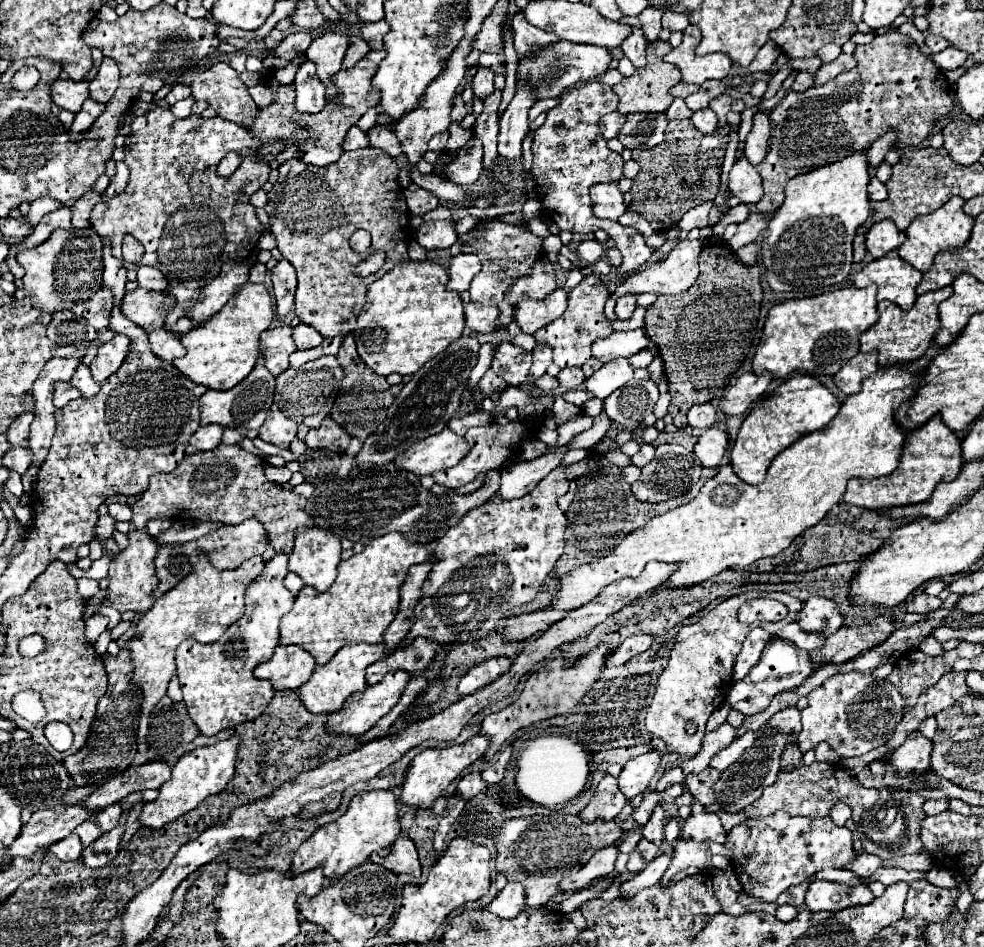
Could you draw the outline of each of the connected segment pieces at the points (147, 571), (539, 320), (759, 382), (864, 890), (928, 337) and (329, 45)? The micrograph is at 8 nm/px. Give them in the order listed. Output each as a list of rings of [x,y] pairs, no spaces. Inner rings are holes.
[[[131,531],[129,533],[129,547],[111,559],[109,587],[107,587],[105,601],[109,605],[113,605],[119,613],[125,613],[125,611],[145,613],[153,607],[153,603],[155,603],[153,591],[159,585],[159,579],[157,579],[157,573],[153,567],[153,555],[157,553],[157,547],[159,547],[159,543],[155,543],[151,535],[147,535],[143,531]]]
[[[557,289],[549,299],[535,301],[535,299],[523,299],[521,307],[515,313],[515,319],[521,321],[521,330],[525,334],[533,335],[537,330],[555,321],[563,315],[567,307],[567,295],[563,289]]]
[[[743,373],[737,383],[729,385],[719,401],[719,409],[725,415],[743,415],[751,403],[755,403],[769,387],[771,375],[757,377],[755,373]]]
[[[813,881],[805,907],[809,911],[841,911],[855,905],[867,905],[873,901],[873,893],[865,883],[833,883],[833,881]]]
[[[943,287],[935,293],[923,293],[917,297],[915,305],[909,311],[903,311],[891,301],[881,301],[879,303],[879,321],[863,331],[861,335],[861,353],[869,353],[873,349],[879,351],[879,367],[891,367],[891,365],[901,365],[901,363],[911,363],[933,345],[933,335],[937,333],[939,325],[939,313],[937,307],[941,301],[949,299],[953,295],[953,287]]]
[[[337,31],[323,33],[321,37],[313,39],[313,43],[307,49],[309,61],[317,65],[317,75],[325,83],[325,99],[333,101],[339,99],[341,91],[337,85],[333,85],[331,77],[341,69],[341,61],[345,57],[347,47],[347,35],[341,35]]]

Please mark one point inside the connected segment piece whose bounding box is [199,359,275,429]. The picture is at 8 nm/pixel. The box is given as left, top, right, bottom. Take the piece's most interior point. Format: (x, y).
(246, 406)

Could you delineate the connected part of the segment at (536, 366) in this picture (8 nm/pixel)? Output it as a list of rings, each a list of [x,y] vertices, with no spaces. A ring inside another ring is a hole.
[[[537,345],[533,351],[533,365],[531,365],[531,375],[533,377],[541,377],[545,375],[547,367],[551,365],[551,357],[553,357],[553,349],[549,345]]]

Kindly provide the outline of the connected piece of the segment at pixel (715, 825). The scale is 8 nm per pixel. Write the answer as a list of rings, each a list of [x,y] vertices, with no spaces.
[[[695,801],[691,805],[691,817],[687,819],[685,827],[681,827],[681,839],[725,843],[727,841],[727,833],[721,827],[719,817],[715,813],[705,811],[705,807],[699,801]]]

